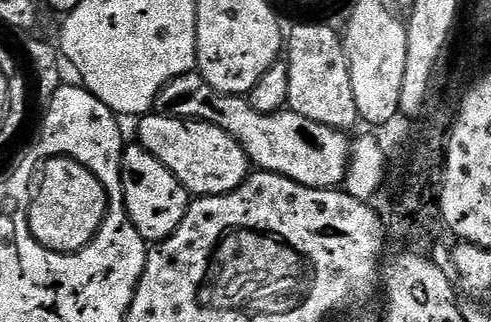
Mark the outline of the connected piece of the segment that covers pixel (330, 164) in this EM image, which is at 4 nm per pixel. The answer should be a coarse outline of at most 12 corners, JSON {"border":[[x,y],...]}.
{"border":[[193,70],[155,115],[226,130],[261,172],[343,185],[352,144],[291,110],[262,114]]}

